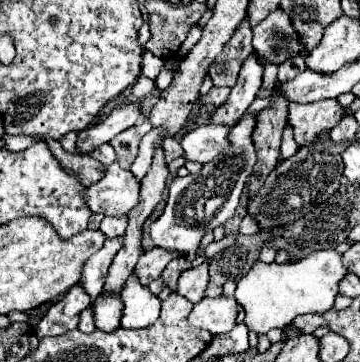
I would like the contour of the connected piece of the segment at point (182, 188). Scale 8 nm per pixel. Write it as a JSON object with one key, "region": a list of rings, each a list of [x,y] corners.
{"region":[[[255,113],[243,115],[239,123],[229,131],[231,147],[221,151],[217,159],[205,163],[201,173],[187,175],[187,177],[175,177],[171,181],[163,215],[151,225],[151,239],[155,241],[157,247],[163,247],[167,251],[193,253],[199,247],[207,231],[213,231],[217,225],[225,223],[227,219],[235,215],[241,191],[257,161],[253,141],[251,141],[255,123],[257,123]]]}

